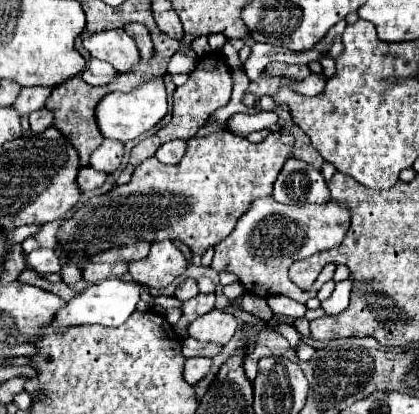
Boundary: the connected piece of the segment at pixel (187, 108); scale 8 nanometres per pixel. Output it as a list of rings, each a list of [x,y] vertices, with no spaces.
[[[205,55],[203,59],[199,59],[199,61],[197,61],[197,67],[189,73],[189,81],[187,81],[185,85],[177,87],[175,93],[173,93],[173,115],[171,115],[171,121],[169,121],[163,129],[159,129],[157,133],[153,133],[151,137],[143,139],[141,143],[137,143],[137,145],[133,147],[129,165],[127,165],[127,169],[121,173],[121,177],[117,179],[117,185],[127,183],[127,181],[131,179],[133,171],[135,171],[145,159],[149,159],[149,157],[155,155],[155,151],[157,151],[159,145],[163,145],[163,143],[167,143],[167,141],[173,141],[173,139],[191,139],[191,137],[197,133],[197,129],[201,129],[201,127],[207,123],[207,119],[209,119],[219,107],[225,107],[225,105],[229,103],[229,99],[231,99],[231,89],[233,89],[231,73],[229,73],[229,69],[225,67],[221,55],[217,55],[217,57]]]

